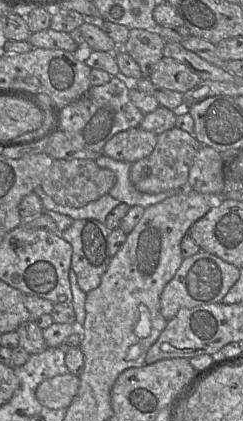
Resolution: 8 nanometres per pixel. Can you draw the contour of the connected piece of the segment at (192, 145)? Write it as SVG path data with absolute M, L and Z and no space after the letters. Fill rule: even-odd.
M176 127L157 135L152 153L131 164L129 179L134 188L147 194L158 194L169 190L189 190L190 168L202 144L192 134Z

